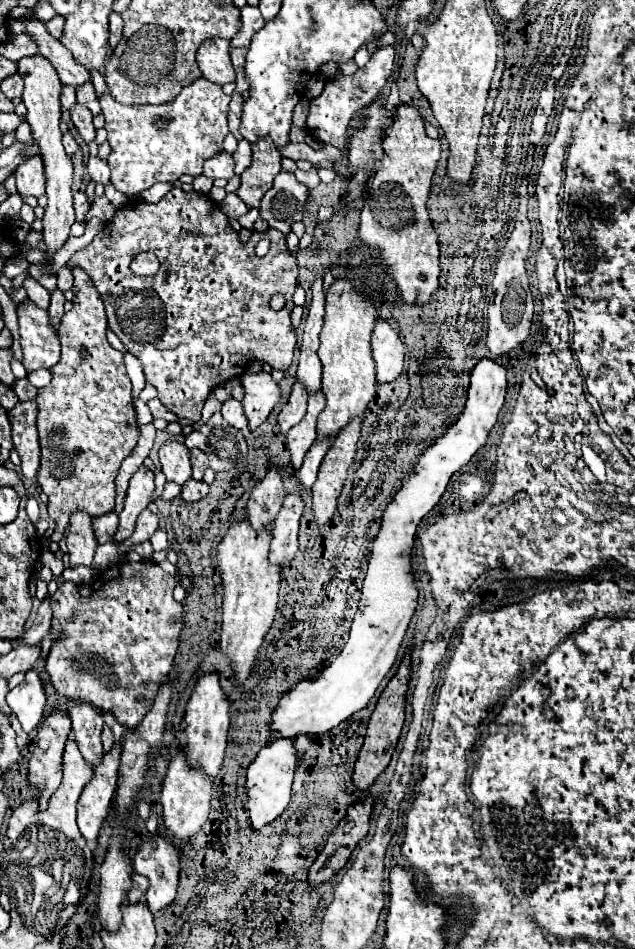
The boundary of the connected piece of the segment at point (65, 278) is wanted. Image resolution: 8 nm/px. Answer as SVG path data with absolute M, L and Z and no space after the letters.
M64 266L58 274L56 274L56 278L58 278L58 286L60 286L60 290L62 292L66 292L66 290L70 290L72 288L72 272L70 272L70 268L68 266Z

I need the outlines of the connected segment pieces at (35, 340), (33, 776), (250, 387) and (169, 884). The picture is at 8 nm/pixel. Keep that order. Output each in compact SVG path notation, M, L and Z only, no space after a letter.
M28 300L18 308L18 324L26 372L52 368L60 358L60 340L50 324L48 310L42 310Z
M54 710L38 728L38 738L36 738L36 748L30 756L28 762L28 772L30 772L30 782L36 786L40 792L40 810L48 806L48 798L56 788L60 786L62 780L62 748L66 744L66 738L70 734L70 718L62 710Z
M246 372L242 376L242 386L244 386L244 398L242 398L244 414L250 422L250 430L254 430L268 418L272 408L278 404L280 388L274 382L272 374L268 372L258 374Z
M150 838L140 844L134 856L134 870L150 880L146 902L152 912L168 906L178 888L178 850L164 838Z

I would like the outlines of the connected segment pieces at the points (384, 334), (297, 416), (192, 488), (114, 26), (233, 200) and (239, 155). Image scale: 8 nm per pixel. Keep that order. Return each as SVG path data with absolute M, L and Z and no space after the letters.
M378 320L372 332L372 358L376 362L378 384L394 382L402 374L404 346L398 338L398 332L384 320Z
M296 382L292 386L292 394L290 394L286 406L278 414L278 426L280 426L282 434L288 434L288 430L292 426L296 426L304 418L304 414L306 414L306 400L308 400L308 394L306 394L304 386L300 382Z
M188 480L184 486L182 486L182 498L186 502L198 502L200 498L204 498L208 494L208 484L206 482L196 482L196 480Z
M112 12L110 14L110 46L114 48L122 36L122 26L124 26L124 20L118 12Z
M226 194L226 198L220 202L220 210L224 210L228 218L238 218L248 212L248 206L236 194Z
M246 140L238 142L238 150L234 152L234 162L236 162L236 174L242 174L244 168L250 164L252 156L250 156L250 144Z

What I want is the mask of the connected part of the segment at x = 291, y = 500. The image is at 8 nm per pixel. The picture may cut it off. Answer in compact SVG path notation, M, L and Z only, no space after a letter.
M298 492L284 498L280 514L276 516L270 546L270 564L288 566L298 552L298 522L304 510L304 502Z

